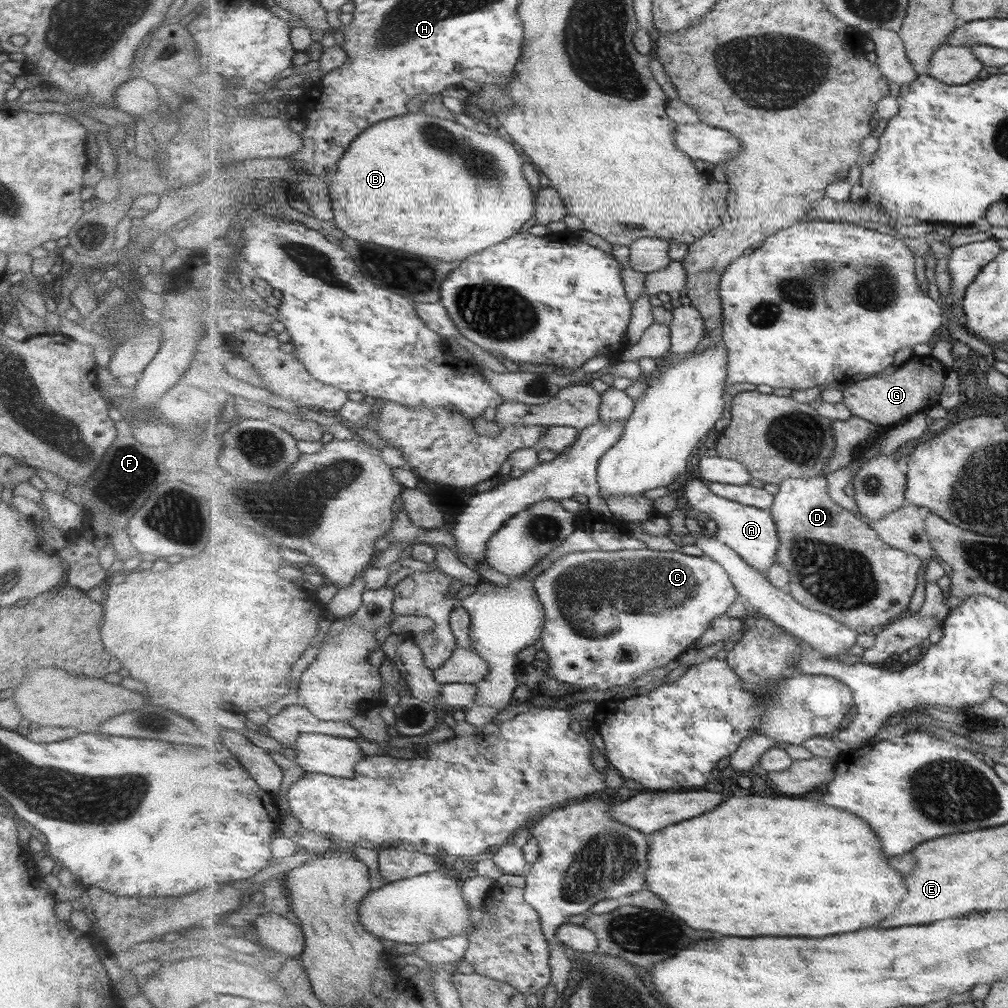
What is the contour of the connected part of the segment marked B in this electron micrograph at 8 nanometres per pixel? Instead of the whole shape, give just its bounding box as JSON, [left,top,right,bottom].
[329,112,536,262]

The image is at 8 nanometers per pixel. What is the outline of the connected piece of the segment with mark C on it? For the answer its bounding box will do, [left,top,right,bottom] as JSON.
[535,548,742,690]

